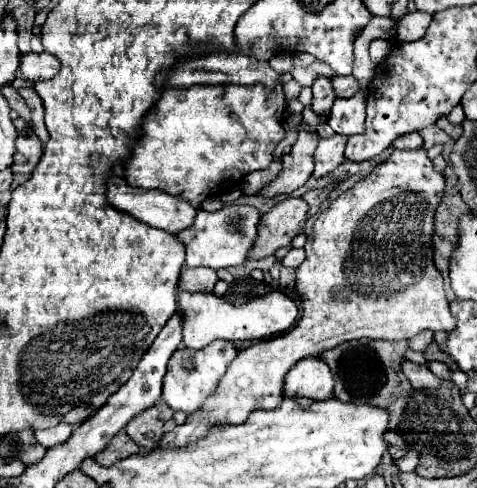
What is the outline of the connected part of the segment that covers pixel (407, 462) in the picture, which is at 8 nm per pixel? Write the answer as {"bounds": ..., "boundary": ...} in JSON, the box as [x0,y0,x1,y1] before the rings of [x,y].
{"bounds":[395,449,420,472],"boundary":[[[410,449],[407,454],[395,461],[401,472],[412,472],[416,469],[420,460],[419,452],[415,449]]]}

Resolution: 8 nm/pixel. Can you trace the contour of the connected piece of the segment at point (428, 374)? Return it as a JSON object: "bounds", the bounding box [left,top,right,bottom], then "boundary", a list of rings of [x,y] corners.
{"bounds":[402,361,442,389],"boundary":[[[404,361],[402,371],[406,373],[406,377],[410,379],[414,389],[438,389],[442,383],[426,365],[416,365],[412,361]]]}

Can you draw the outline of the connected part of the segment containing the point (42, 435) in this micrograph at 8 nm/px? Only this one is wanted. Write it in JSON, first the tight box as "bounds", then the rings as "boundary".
{"bounds":[36,423,72,449],"boundary":[[[58,423],[56,427],[38,429],[38,431],[36,431],[36,441],[38,441],[40,445],[44,445],[46,449],[50,449],[50,447],[54,447],[54,445],[64,443],[70,435],[72,435],[70,425],[68,425],[68,423]]]}

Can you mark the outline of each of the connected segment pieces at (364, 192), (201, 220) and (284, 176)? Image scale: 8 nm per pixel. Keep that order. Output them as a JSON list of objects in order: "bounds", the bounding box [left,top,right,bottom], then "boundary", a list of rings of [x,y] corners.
[{"bounds":[160,149,456,447],"boundary":[[[396,149],[384,163],[380,163],[366,179],[358,181],[352,189],[348,189],[346,193],[342,193],[340,197],[336,197],[330,207],[318,215],[316,223],[314,223],[314,229],[308,237],[308,243],[306,243],[306,261],[296,269],[296,289],[298,289],[298,307],[300,307],[300,319],[296,323],[296,327],[292,327],[290,331],[278,335],[278,337],[272,337],[272,339],[266,339],[266,341],[260,341],[260,343],[254,343],[250,345],[248,349],[242,349],[236,359],[230,363],[226,375],[220,379],[214,395],[200,407],[200,411],[188,415],[186,423],[184,425],[178,425],[172,433],[164,433],[162,439],[160,439],[160,447],[184,447],[192,441],[198,441],[202,439],[208,431],[214,431],[216,427],[228,427],[228,425],[240,425],[244,423],[244,419],[248,419],[248,415],[256,409],[274,409],[276,405],[280,405],[280,401],[284,399],[284,379],[288,375],[288,371],[294,367],[296,361],[304,359],[304,357],[318,357],[322,355],[324,351],[344,343],[344,341],[354,341],[354,339],[362,339],[362,337],[368,337],[368,339],[410,339],[414,335],[418,335],[420,331],[424,329],[432,329],[432,331],[452,331],[452,327],[456,325],[456,317],[450,313],[450,301],[446,299],[446,293],[444,293],[444,277],[440,275],[440,271],[436,271],[436,265],[432,263],[432,229],[434,229],[434,213],[436,213],[436,207],[440,205],[440,199],[444,197],[444,187],[446,187],[446,179],[442,173],[434,171],[434,165],[432,165],[432,159],[426,155],[426,149],[406,149],[406,151],[400,151]]]},{"bounds":[178,203,262,267],"boundary":[[[248,203],[224,205],[220,211],[202,211],[196,215],[194,225],[178,233],[178,239],[186,247],[186,267],[236,267],[248,259],[248,251],[254,247],[258,235],[258,223],[262,213]]]},{"bounds":[260,129,320,197],"boundary":[[[298,129],[298,139],[292,145],[292,151],[282,157],[284,167],[282,167],[280,175],[270,185],[266,185],[260,191],[260,195],[274,197],[280,193],[292,193],[294,189],[302,187],[308,181],[308,177],[312,175],[314,151],[316,151],[318,141],[320,141],[318,133]]]}]

